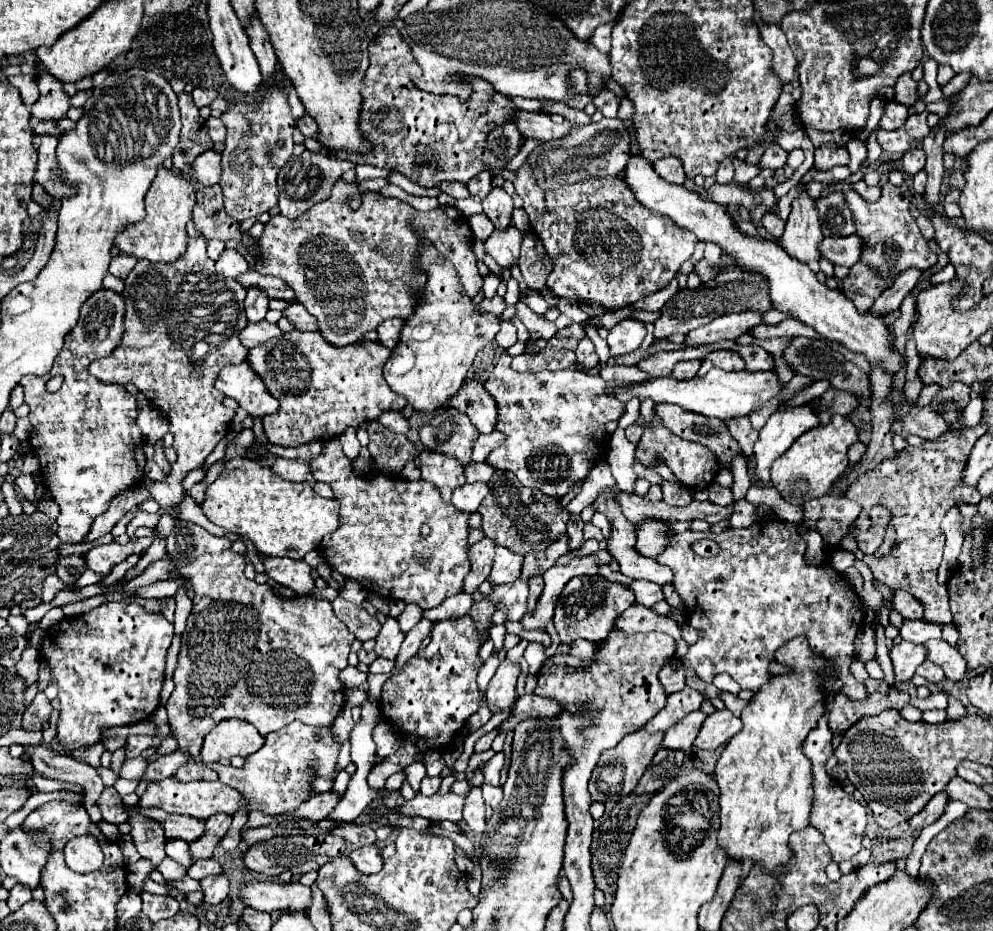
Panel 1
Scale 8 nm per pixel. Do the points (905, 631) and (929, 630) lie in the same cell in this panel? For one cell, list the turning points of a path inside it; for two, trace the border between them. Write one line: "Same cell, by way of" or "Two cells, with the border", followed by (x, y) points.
Same cell, by way of (916, 637)

